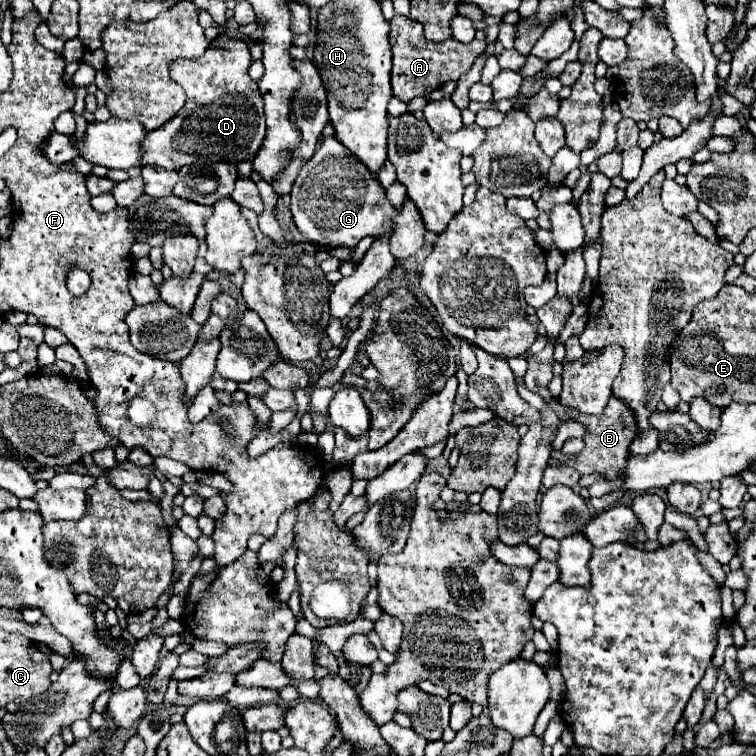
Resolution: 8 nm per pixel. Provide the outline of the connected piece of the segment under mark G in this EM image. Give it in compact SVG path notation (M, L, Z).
M322 137L318 141L316 153L296 177L290 197L294 223L312 243L354 247L366 235L380 237L392 227L394 235L390 239L390 247L396 259L406 259L424 245L426 229L422 227L416 205L406 201L398 213L386 199L384 187L374 181L374 175L366 169L366 165L362 165L348 149L344 149L336 137Z

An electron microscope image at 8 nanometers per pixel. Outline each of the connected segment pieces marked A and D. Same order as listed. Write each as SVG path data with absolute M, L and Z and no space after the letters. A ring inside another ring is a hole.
M394 15L390 21L390 45L392 45L392 93L400 101L410 101L414 97L426 95L430 89L440 87L444 81L458 81L460 75L468 73L474 65L474 59L486 49L484 41L460 43L454 39L446 39L442 43L426 41L422 25L412 21L410 17Z
M218 35L206 53L196 59L178 59L170 65L170 77L186 91L186 105L162 127L144 137L144 163L164 169L180 169L194 163L252 161L264 135L264 107L258 85L248 75L252 57L242 39Z

